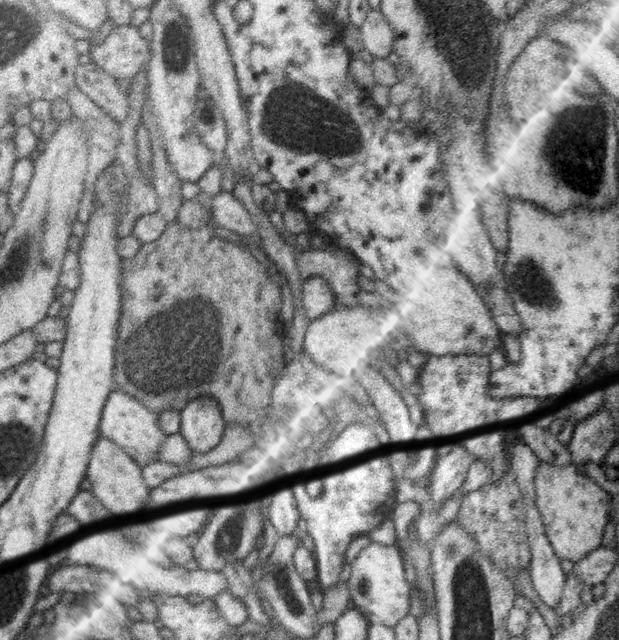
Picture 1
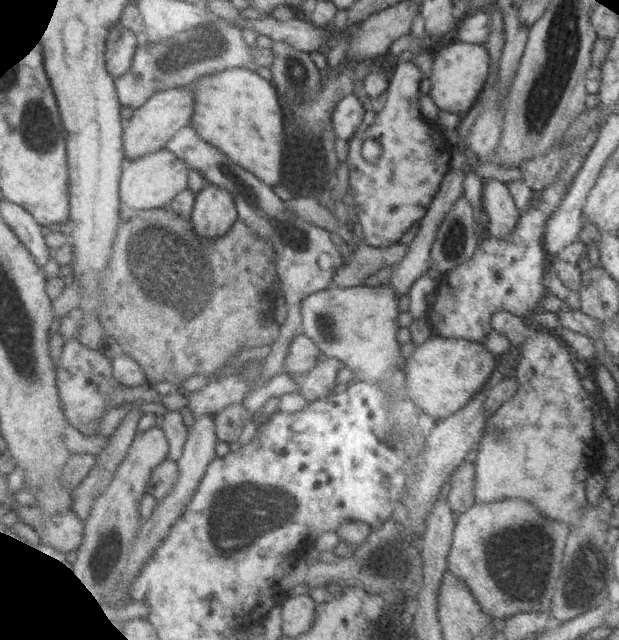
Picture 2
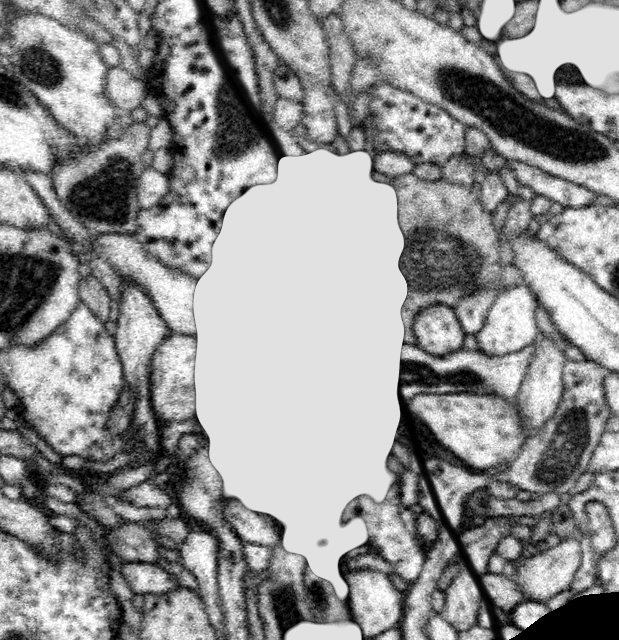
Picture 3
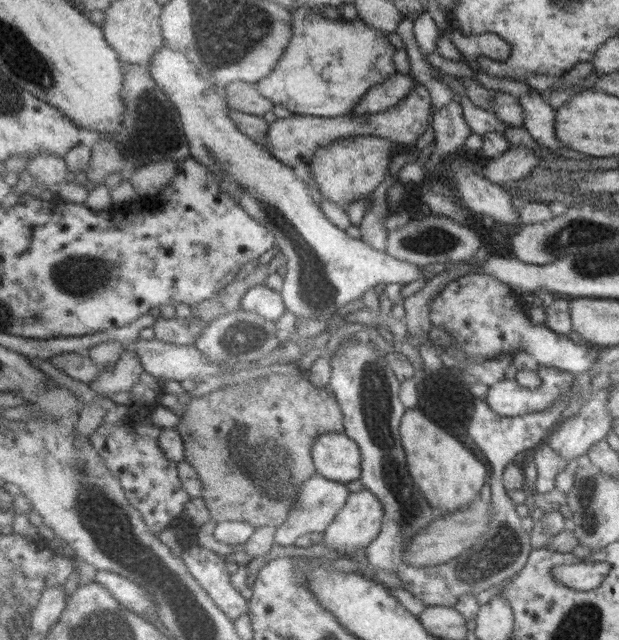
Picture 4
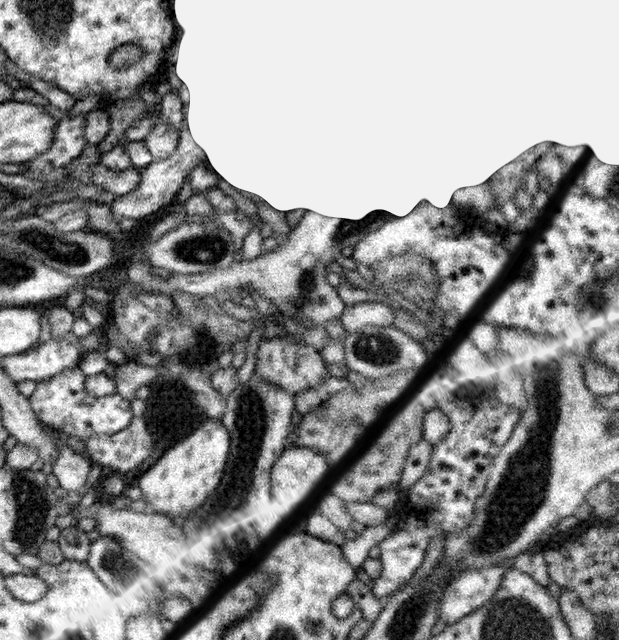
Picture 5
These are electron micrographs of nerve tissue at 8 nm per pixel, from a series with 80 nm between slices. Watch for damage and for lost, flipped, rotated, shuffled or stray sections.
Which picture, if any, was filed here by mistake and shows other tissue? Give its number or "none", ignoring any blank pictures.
none

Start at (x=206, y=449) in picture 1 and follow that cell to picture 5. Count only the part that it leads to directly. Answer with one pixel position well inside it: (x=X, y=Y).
(x=300, y=475)

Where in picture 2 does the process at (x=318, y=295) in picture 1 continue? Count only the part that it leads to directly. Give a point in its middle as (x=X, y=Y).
(x=301, y=353)

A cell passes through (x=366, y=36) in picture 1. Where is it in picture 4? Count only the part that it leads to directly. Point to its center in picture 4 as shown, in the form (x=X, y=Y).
(x=47, y=170)

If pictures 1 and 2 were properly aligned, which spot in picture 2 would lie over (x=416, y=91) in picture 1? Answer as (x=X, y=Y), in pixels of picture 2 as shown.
(x=349, y=568)

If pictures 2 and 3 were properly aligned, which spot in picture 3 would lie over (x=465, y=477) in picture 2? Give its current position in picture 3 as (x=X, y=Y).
(x=101, y=306)

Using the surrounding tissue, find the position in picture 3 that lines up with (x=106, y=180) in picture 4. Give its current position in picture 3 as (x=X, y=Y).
(x=145, y=144)

